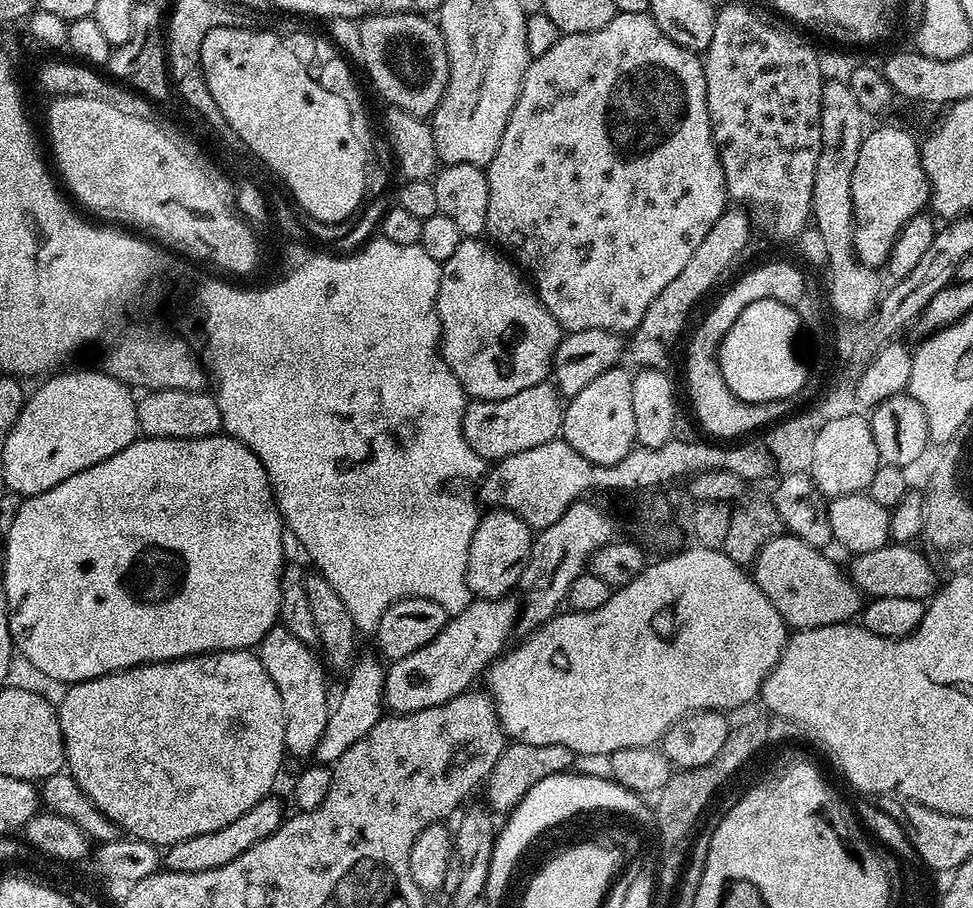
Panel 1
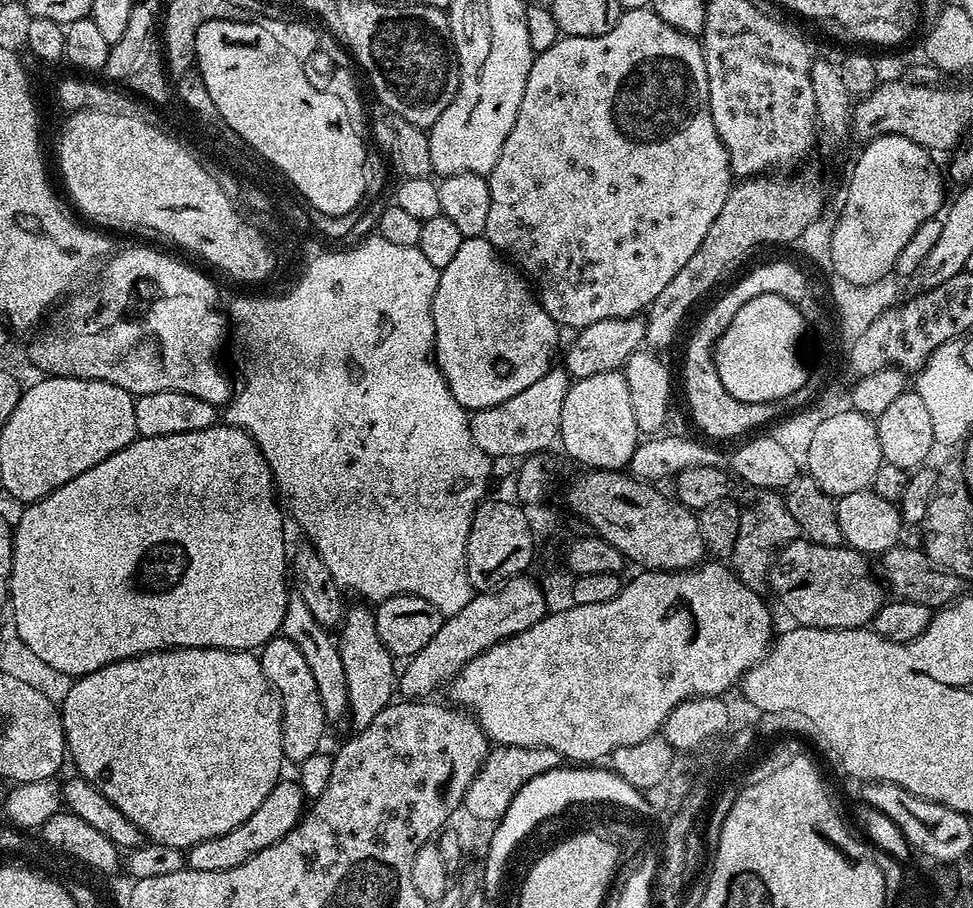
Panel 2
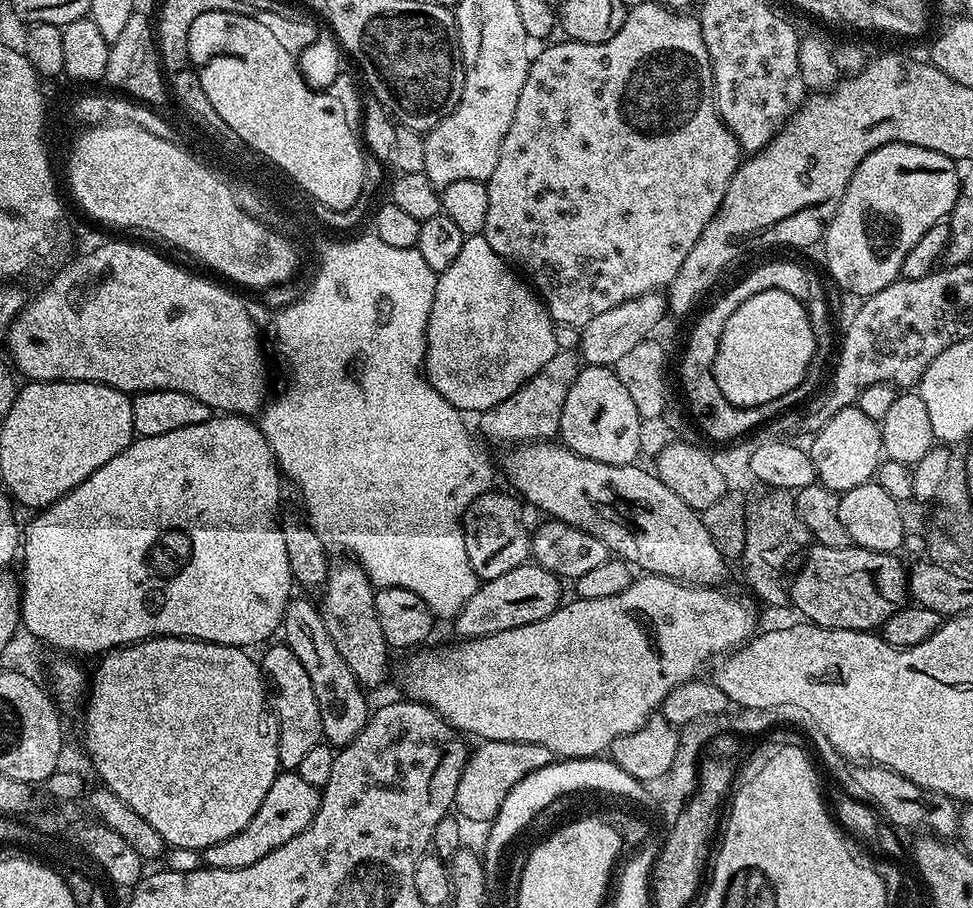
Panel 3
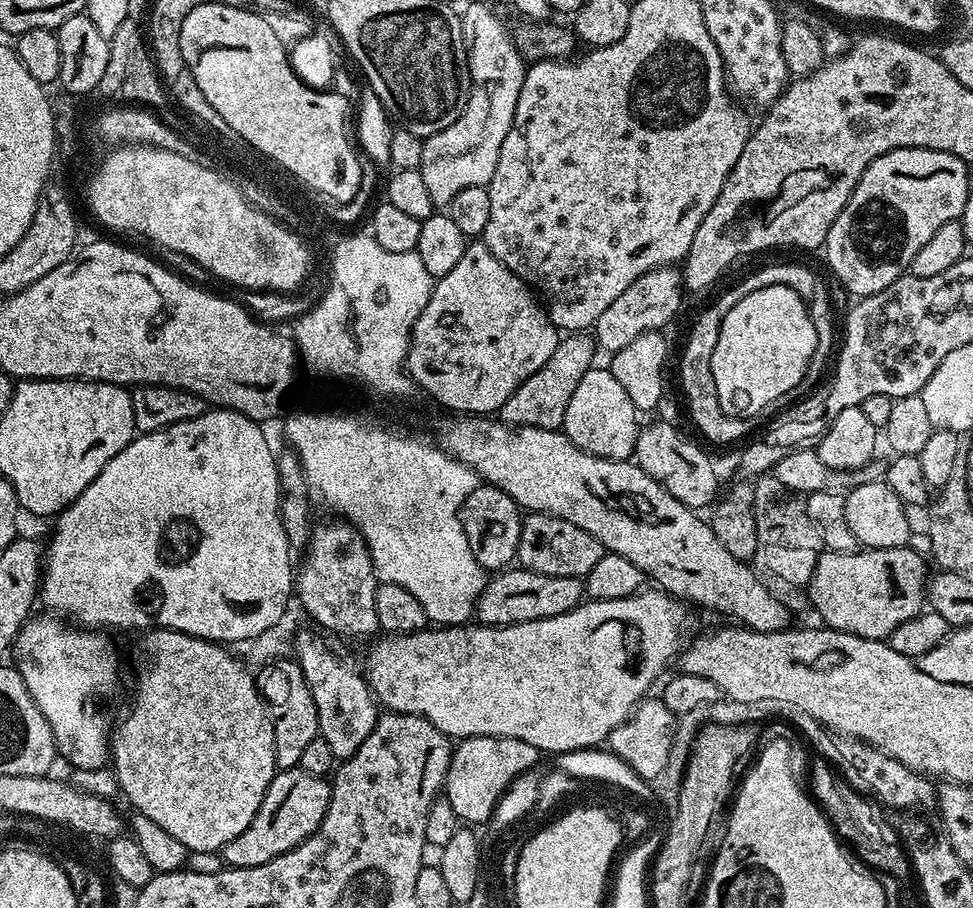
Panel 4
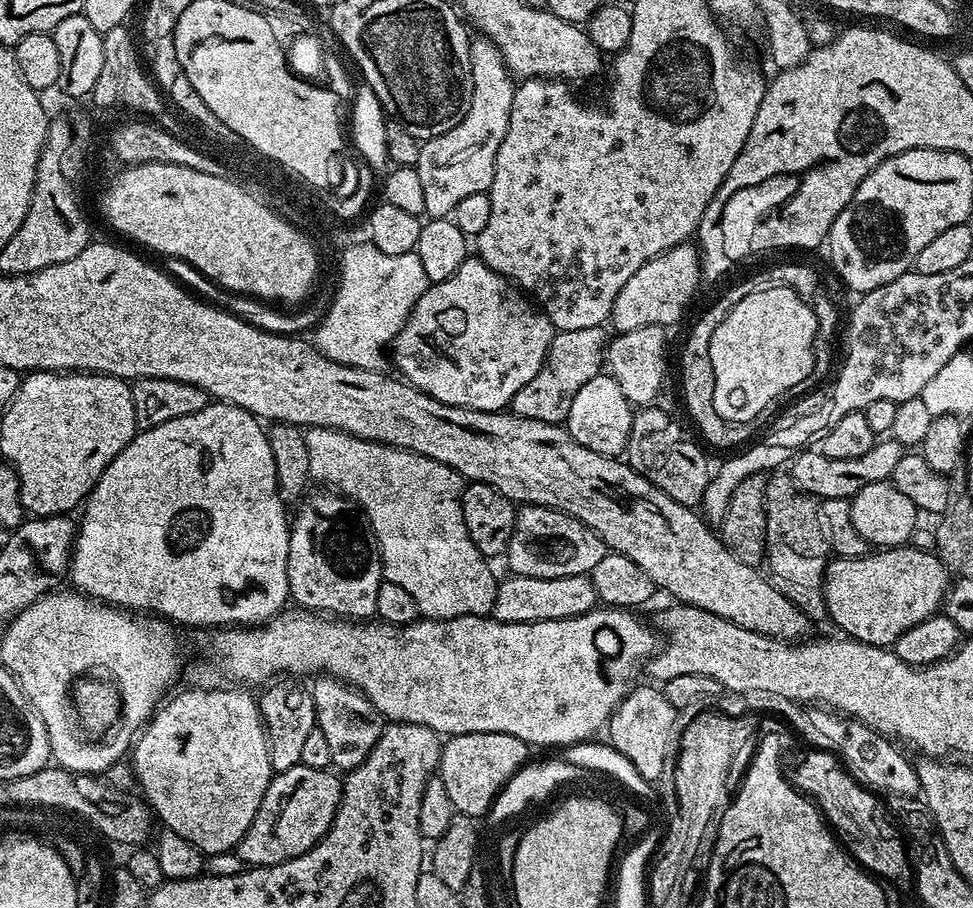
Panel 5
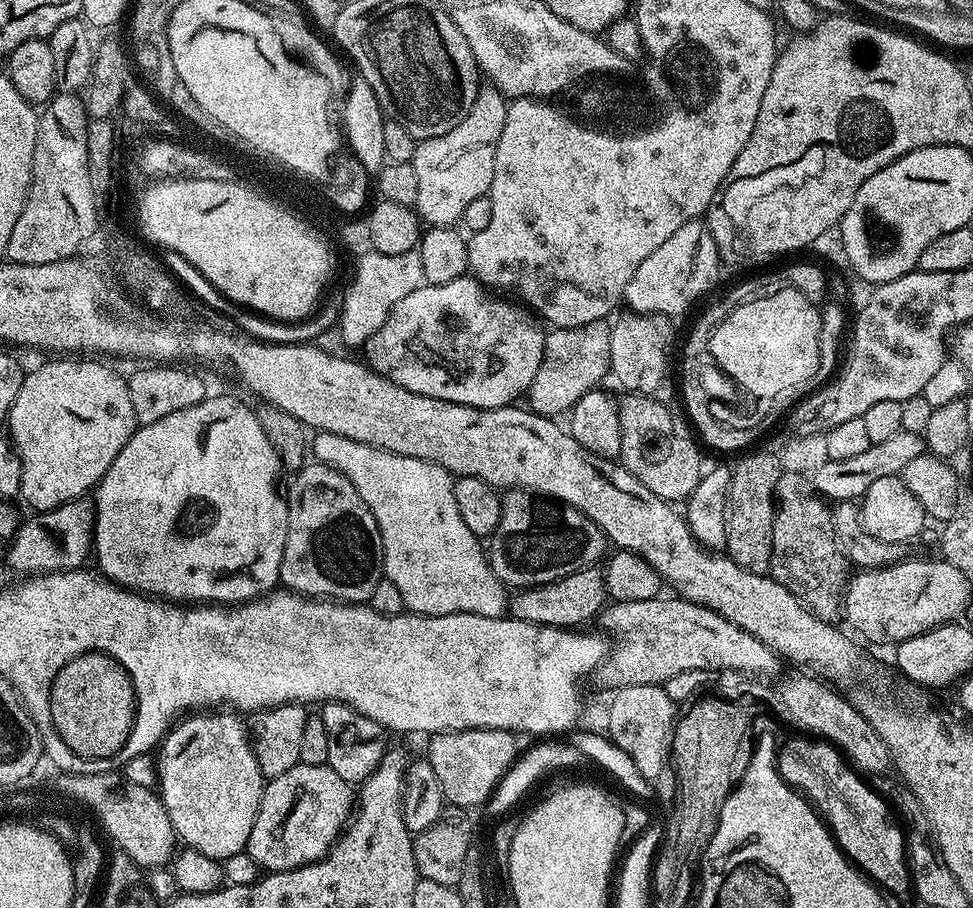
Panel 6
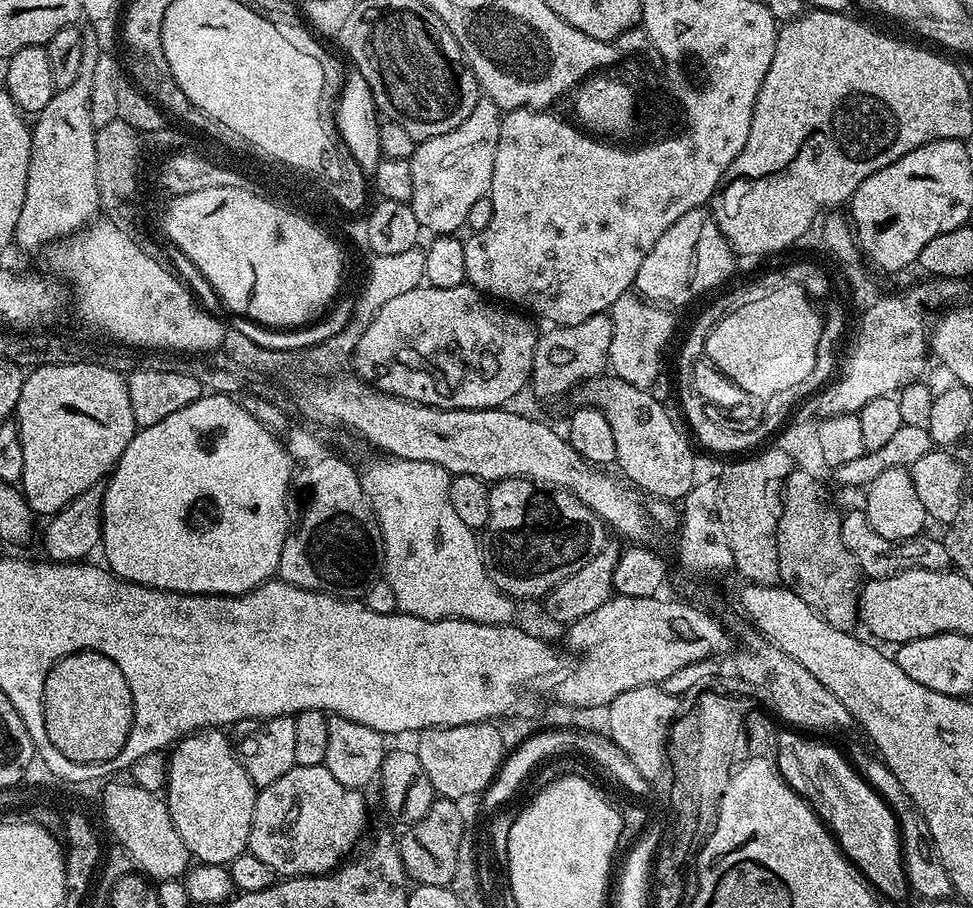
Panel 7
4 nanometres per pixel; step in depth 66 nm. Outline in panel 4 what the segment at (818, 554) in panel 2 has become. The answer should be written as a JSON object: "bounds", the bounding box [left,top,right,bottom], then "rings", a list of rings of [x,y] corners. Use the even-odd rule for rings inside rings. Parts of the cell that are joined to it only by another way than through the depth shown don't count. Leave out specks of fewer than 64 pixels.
{"bounds":[807,546,930,641],"rings":[[[912,546],[865,548],[855,552],[825,550],[820,553],[807,586],[808,602],[811,611],[816,611],[829,628],[887,641],[888,635],[898,630],[902,622],[910,622],[910,618],[925,611],[929,579],[930,571]]]}

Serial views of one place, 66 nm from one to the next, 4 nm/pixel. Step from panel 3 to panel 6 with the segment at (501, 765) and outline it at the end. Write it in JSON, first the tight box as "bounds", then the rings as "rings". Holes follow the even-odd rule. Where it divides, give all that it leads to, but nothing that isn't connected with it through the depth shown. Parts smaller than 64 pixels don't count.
{"bounds":[426,728,518,810],"rings":[[[471,728],[461,732],[437,732],[428,744],[426,759],[434,766],[434,775],[449,805],[469,810],[487,805],[488,797],[518,757],[517,737],[506,730]]]}

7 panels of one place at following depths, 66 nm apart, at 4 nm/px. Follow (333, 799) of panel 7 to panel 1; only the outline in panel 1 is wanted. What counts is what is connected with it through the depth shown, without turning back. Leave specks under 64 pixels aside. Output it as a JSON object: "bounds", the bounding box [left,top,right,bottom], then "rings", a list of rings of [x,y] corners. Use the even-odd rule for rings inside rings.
{"bounds":[166,795,286,872],"rings":[[[275,795],[269,796],[258,806],[246,810],[242,818],[230,822],[230,826],[222,826],[222,830],[214,830],[210,834],[198,834],[198,838],[186,838],[177,844],[169,844],[166,848],[166,868],[170,872],[201,872],[214,870],[218,866],[226,866],[226,862],[234,862],[238,854],[246,854],[250,846],[254,846],[262,838],[266,838],[274,830],[278,830],[281,820],[285,819],[286,812],[280,809]]]}

